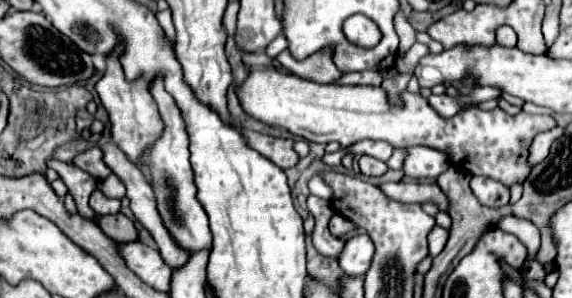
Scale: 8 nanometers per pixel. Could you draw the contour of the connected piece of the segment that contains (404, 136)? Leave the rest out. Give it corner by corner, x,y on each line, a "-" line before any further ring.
273,68
269,70
251,70
249,78
237,86
237,96
241,100
243,110
265,122
271,126
281,126
285,130
289,130
295,136
301,136
309,142
321,142
321,144
329,144
329,142
339,142
341,146
351,146
359,140
371,138
371,140
385,140
395,148
409,148
409,146
429,146
429,148
437,148
443,152
449,152
453,158
453,164
467,170
469,174
477,174
477,176
489,176
493,180
505,182
505,186
511,186
513,182
523,182
527,178
527,174
531,172
531,166
527,164
527,150
531,140
535,138
535,134
543,132
543,130
551,130
555,126
555,120
551,116
533,116
527,112
519,112
515,116
507,114
501,108
493,108
493,110
479,110
479,108
471,108
467,112
461,112
449,120
441,118
431,106
429,102
419,96
419,94
411,94
405,92
403,94
403,108
393,108
387,104
385,92
377,86
341,86
341,84
319,84
295,74
279,74

